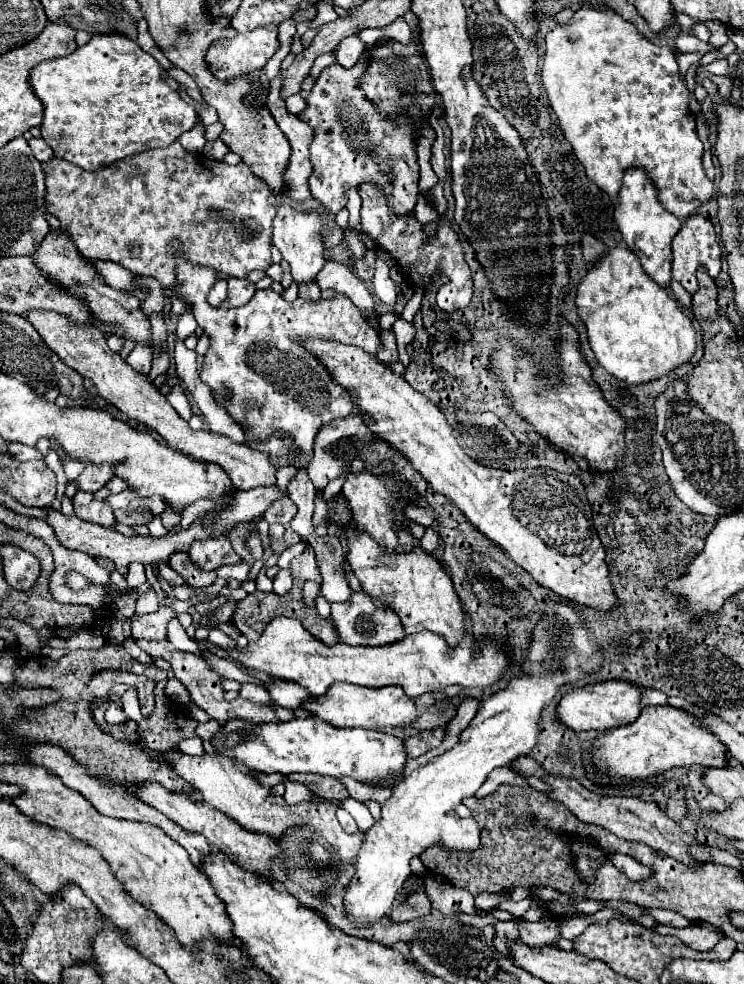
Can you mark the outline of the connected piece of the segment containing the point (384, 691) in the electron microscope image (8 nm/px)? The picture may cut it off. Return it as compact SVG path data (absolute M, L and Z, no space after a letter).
M334 683L334 687L330 687L330 691L326 691L326 695L320 695L320 697L312 695L310 699L306 699L306 703L302 703L302 707L308 713L312 713L340 729L394 727L394 725L406 725L418 717L414 701L410 697L406 697L400 687L370 689L370 687L354 687L348 683Z

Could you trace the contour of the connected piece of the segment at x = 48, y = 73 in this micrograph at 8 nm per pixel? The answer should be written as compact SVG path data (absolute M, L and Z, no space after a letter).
M96 35L68 57L38 63L28 75L34 95L44 105L44 119L40 125L42 139L54 149L56 157L86 171L100 171L124 157L168 147L182 133L194 127L198 119L196 107L184 103L178 89L170 87L166 79L170 79L170 75L158 65L158 61L124 35Z

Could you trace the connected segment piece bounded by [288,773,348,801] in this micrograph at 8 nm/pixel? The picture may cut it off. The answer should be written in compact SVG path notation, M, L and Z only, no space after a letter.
M294 773L294 775L288 775L288 779L308 785L316 795L326 797L326 799L344 801L348 797L348 791L338 779L330 779L324 775L308 775L308 773Z

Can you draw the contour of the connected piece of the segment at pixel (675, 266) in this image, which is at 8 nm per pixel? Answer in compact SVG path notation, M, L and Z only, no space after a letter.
M692 215L686 219L686 223L682 225L682 229L678 231L678 235L674 237L672 241L672 255L674 255L674 261L672 261L672 277L690 293L694 295L692 291L698 289L698 283L696 283L696 269L700 265L704 265L708 269L708 275L710 277L718 277L720 273L720 267L722 267L722 251L720 251L720 245L718 245L718 239L716 239L716 231L714 231L714 225L704 219L702 215Z

